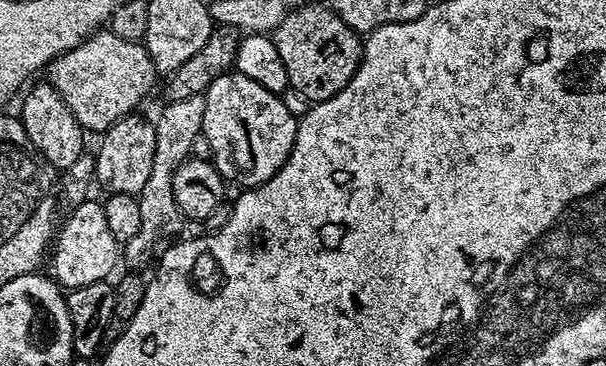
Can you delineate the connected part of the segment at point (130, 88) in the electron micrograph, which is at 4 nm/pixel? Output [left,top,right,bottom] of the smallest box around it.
[47,30,159,133]

